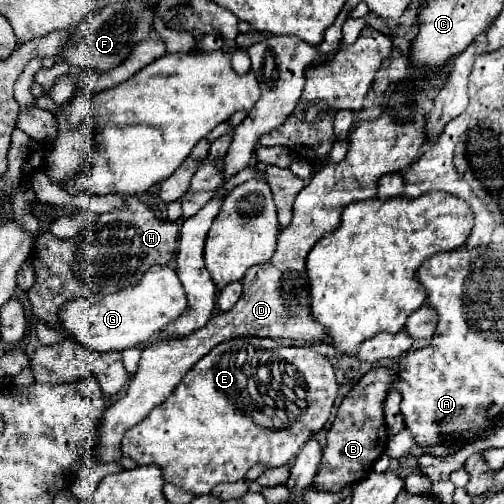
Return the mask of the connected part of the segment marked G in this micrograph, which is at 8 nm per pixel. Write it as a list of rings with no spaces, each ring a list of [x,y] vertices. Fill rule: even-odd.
[[[152,266],[136,286],[128,286],[108,296],[76,298],[60,308],[58,318],[68,336],[84,348],[92,352],[122,352],[152,336],[158,336],[168,322],[174,322],[186,310],[186,306],[186,294],[176,270],[172,266]]]

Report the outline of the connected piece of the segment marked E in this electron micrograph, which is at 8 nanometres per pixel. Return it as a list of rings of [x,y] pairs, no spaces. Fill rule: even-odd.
[[[236,338],[222,342],[196,362],[170,398],[156,406],[140,424],[126,430],[122,454],[138,464],[162,466],[164,480],[178,488],[210,494],[216,484],[242,480],[254,464],[266,464],[270,468],[288,464],[312,434],[324,430],[336,392],[338,382],[332,364],[312,348],[286,348],[270,338]],[[252,374],[254,394],[246,388]],[[264,384],[270,384],[270,396]]]

